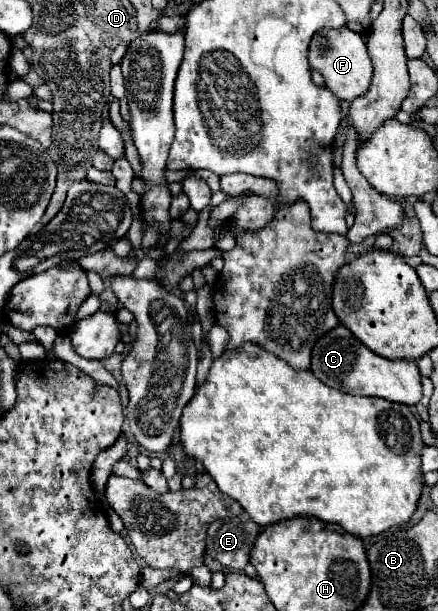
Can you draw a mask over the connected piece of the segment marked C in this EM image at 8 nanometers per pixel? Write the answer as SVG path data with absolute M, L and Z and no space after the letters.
M344 325L328 331L312 349L312 365L310 371L328 387L352 393L352 395L370 395L382 397L396 403L416 405L422 397L420 373L414 361L410 359L384 359L372 353L366 345L362 345Z

